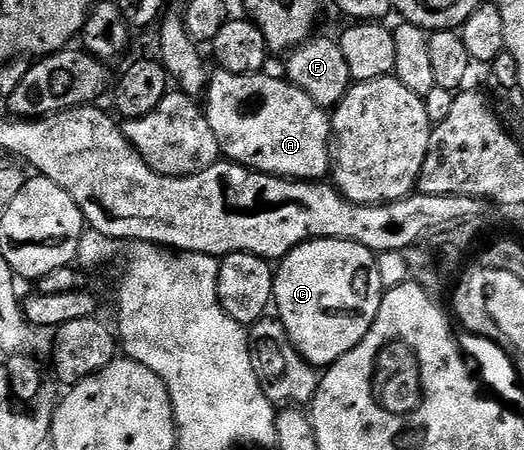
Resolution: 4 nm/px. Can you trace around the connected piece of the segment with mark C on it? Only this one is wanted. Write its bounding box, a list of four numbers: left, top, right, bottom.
[273,241,385,367]

